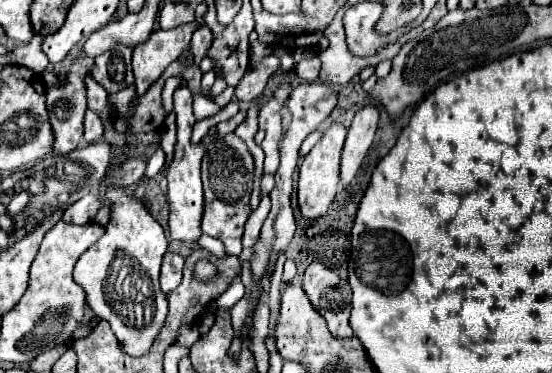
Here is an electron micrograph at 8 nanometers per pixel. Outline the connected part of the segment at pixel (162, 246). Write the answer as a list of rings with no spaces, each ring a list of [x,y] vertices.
[[[127,155],[115,157],[103,177],[107,191],[101,205],[111,203],[109,223],[105,225],[105,235],[79,257],[73,277],[85,289],[87,305],[93,313],[103,321],[109,321],[113,333],[129,355],[139,357],[151,349],[151,343],[167,317],[167,295],[159,287],[159,269],[167,251],[167,237],[141,199],[127,193],[127,187],[113,187],[109,183],[109,173],[125,161]]]

